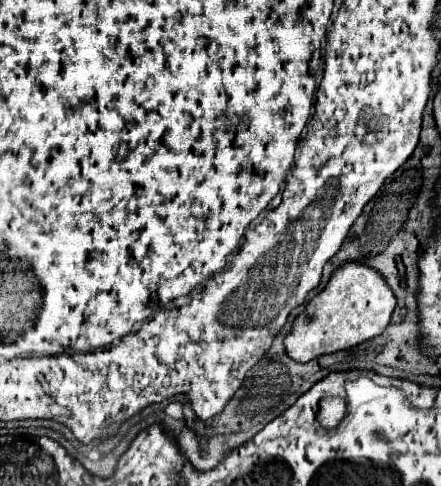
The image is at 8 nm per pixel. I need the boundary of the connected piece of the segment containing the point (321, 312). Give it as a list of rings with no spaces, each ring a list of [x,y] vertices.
[[[347,262],[335,270],[329,284],[317,294],[307,308],[293,320],[291,332],[285,336],[285,352],[295,362],[309,362],[313,358],[353,348],[369,338],[379,336],[391,322],[395,296],[379,272],[357,262]]]

